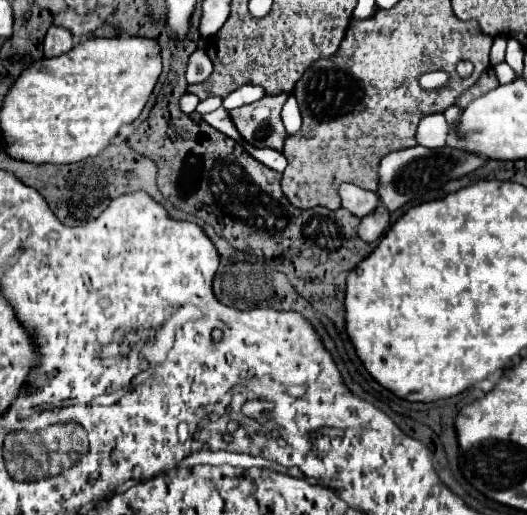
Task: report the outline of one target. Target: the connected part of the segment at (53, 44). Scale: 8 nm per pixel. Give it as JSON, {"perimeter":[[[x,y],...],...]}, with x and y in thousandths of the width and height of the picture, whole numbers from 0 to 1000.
{"perimeter":[[[97,50],[85,70],[85,109],[112,109],[139,93],[139,66],[131,58],[120,58],[120,50]]]}

